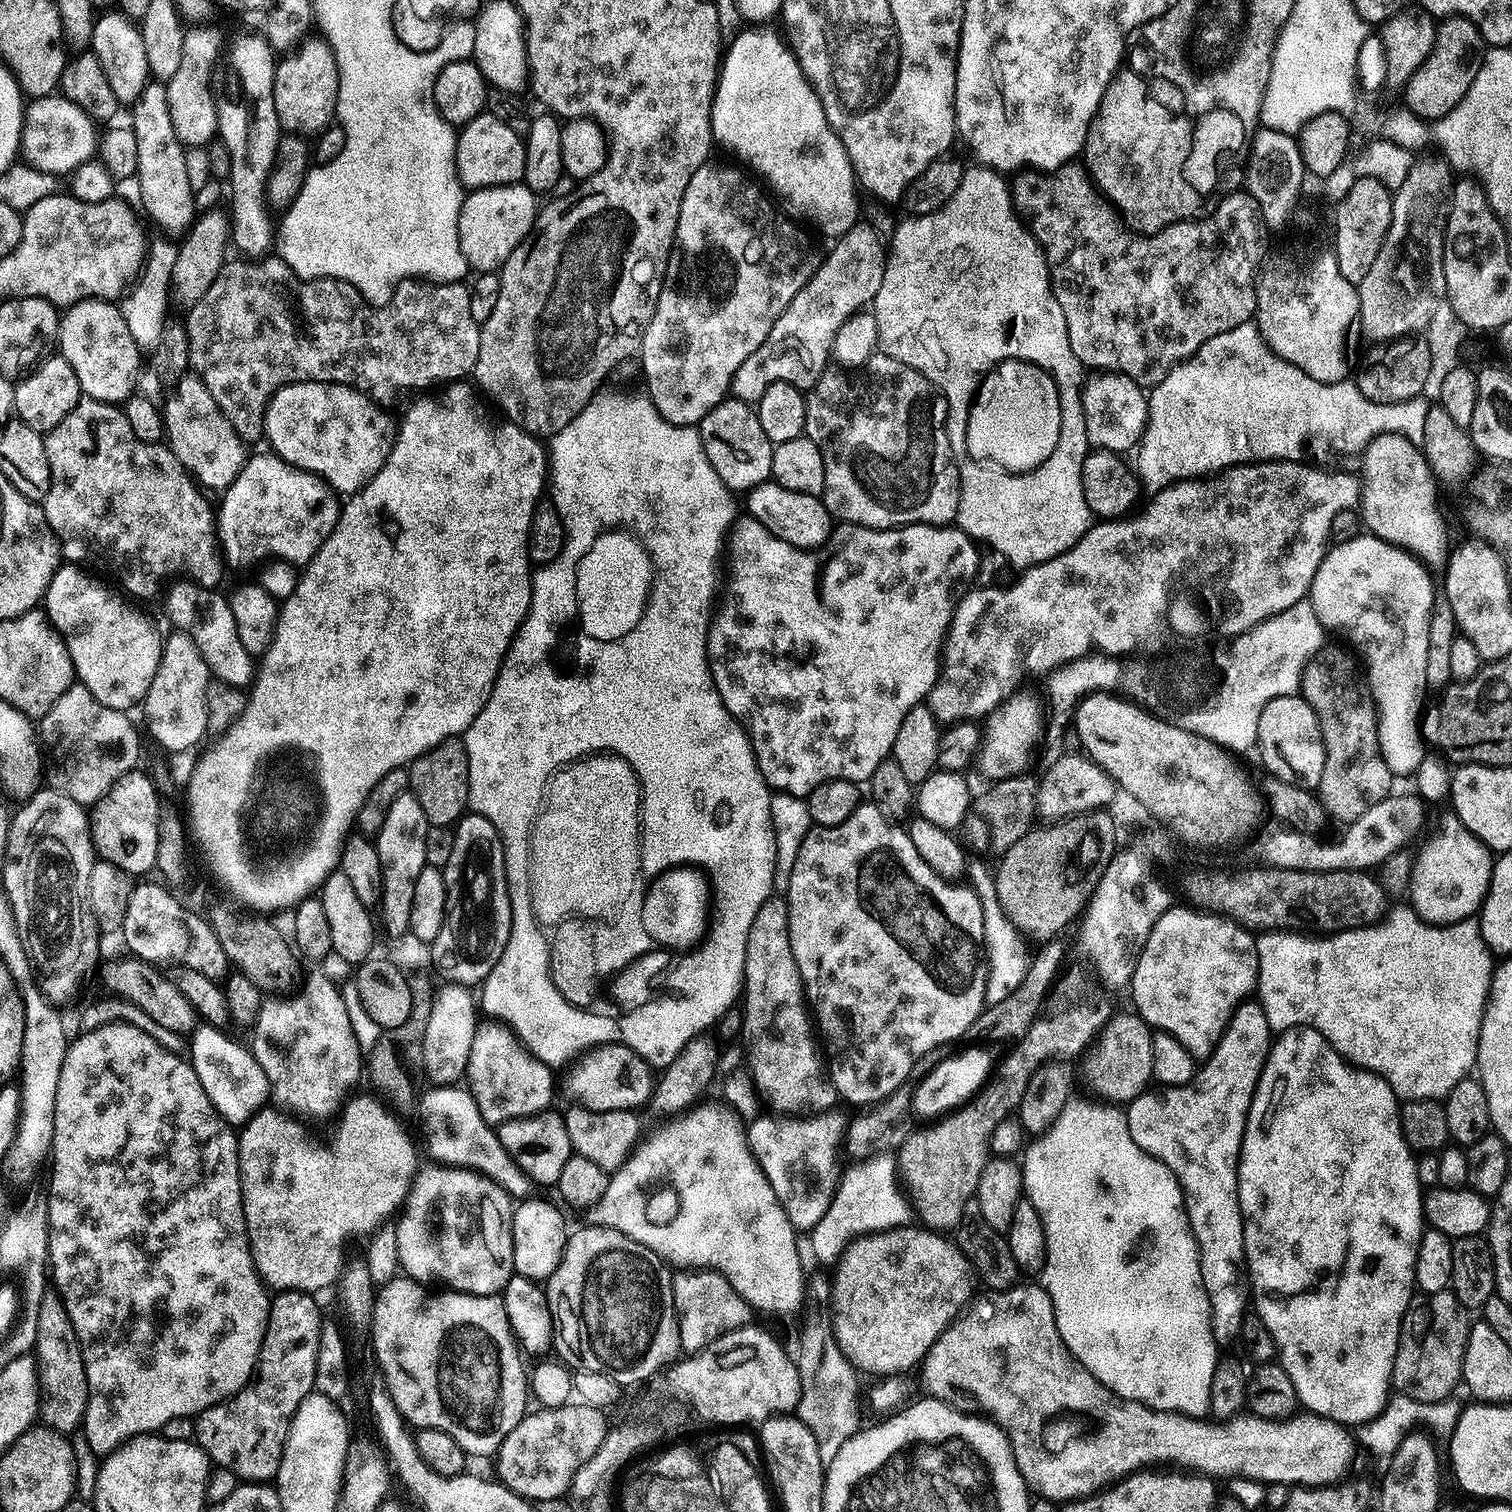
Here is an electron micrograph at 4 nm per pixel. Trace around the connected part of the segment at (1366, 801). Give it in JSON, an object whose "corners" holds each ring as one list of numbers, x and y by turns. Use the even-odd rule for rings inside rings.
{"corners":[[1331,646,1318,649,1304,665,1299,691,1318,718,1326,750,1322,782,1318,789,1319,800,1333,821,1343,822,1362,818,1370,806,1390,795,1394,783,1392,772,1378,746,1376,703,1372,700,1372,691,1358,667,1357,657,1348,652]]}

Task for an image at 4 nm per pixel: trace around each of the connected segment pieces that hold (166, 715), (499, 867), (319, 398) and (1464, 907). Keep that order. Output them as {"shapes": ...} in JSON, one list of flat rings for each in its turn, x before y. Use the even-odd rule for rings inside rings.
{"shapes":[[[169,631,163,637,162,658,154,670,154,682,144,695,142,708,148,711,148,732,168,752,192,748,209,731,206,690,210,673,198,646,185,632]],[[475,814,461,816,454,825,452,837,454,850,450,853,450,862,442,869,448,891,446,918,442,930,438,930,438,938,430,946,432,964,449,984,480,986,490,970,494,970,498,958,502,958,512,929,512,899,508,896,508,879,504,873,504,847,499,830,485,816]],[[298,382,287,384,272,396,265,416,265,435,275,455,295,465,315,472,331,484,340,494,359,492,370,483,374,474,382,470,392,452,398,431,397,421,368,395,367,391,351,388,349,384,323,384,322,382]],[[1448,810,1440,820,1440,829,1425,842,1420,848,1420,853,1415,853,1412,861,1412,881,1408,884,1408,892,1412,900,1412,907,1417,914,1429,924,1457,924,1460,920,1467,920,1479,913,1480,905,1484,903,1494,863,1493,853,1477,836,1470,834,1466,826,1456,816,1456,813]]]}

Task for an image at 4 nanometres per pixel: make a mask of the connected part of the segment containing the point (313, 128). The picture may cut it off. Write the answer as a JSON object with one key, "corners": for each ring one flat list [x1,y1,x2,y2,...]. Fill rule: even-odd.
{"corners":[[323,38,312,39,305,39,293,54,285,55,274,74,274,110,280,127,305,138,315,137,336,120,338,102,338,62,332,47]]}

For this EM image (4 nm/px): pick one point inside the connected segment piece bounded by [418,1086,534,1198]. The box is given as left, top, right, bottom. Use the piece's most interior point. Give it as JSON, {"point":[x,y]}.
{"point":[456,1135]}

